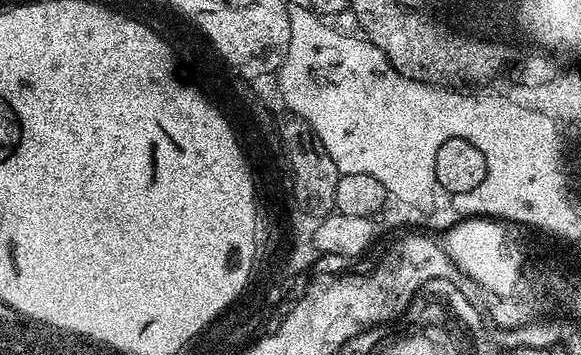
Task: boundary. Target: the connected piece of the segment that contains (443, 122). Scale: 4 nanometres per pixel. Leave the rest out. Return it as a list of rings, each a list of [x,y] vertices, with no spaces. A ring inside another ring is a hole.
[[[409,77],[402,78],[402,85],[396,87],[396,97],[390,101],[292,101],[292,109],[300,109],[312,125],[316,125],[313,134],[326,147],[326,155],[334,159],[334,167],[341,173],[350,175],[374,175],[386,191],[395,190],[404,201],[414,205],[430,205],[431,182],[436,180],[434,159],[438,155],[438,147],[446,143],[446,139],[466,139],[482,151],[486,159],[488,174],[483,184],[473,191],[451,194],[446,201],[447,211],[443,212],[446,221],[442,223],[442,231],[447,231],[464,219],[485,217],[504,221],[508,209],[504,209],[504,201],[510,198],[488,197],[488,193],[514,193],[514,198],[526,197],[530,201],[530,227],[533,230],[544,226],[554,231],[564,231],[564,213],[558,215],[554,207],[560,207],[560,197],[564,195],[563,182],[560,176],[560,150],[557,146],[556,131],[552,124],[536,113],[517,109],[515,105],[505,101],[492,101],[496,95],[492,91],[483,93],[455,93],[452,87],[441,87],[436,83],[415,81]]]

